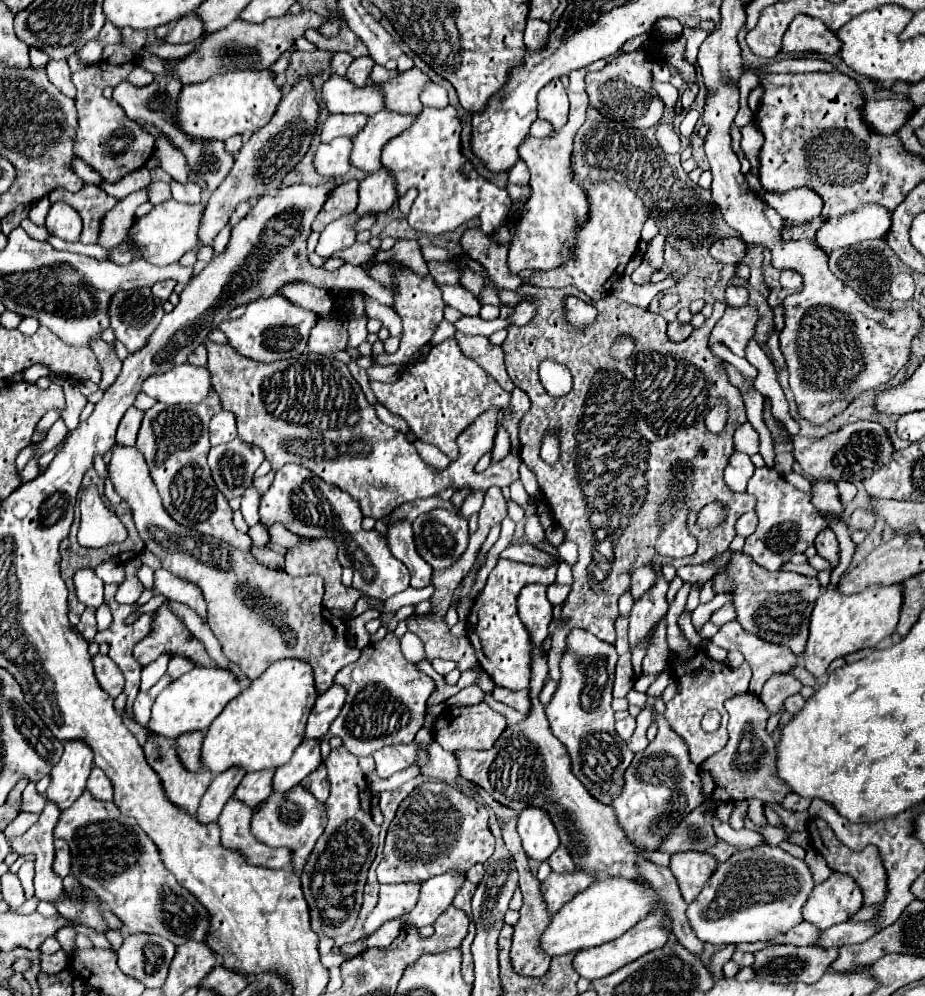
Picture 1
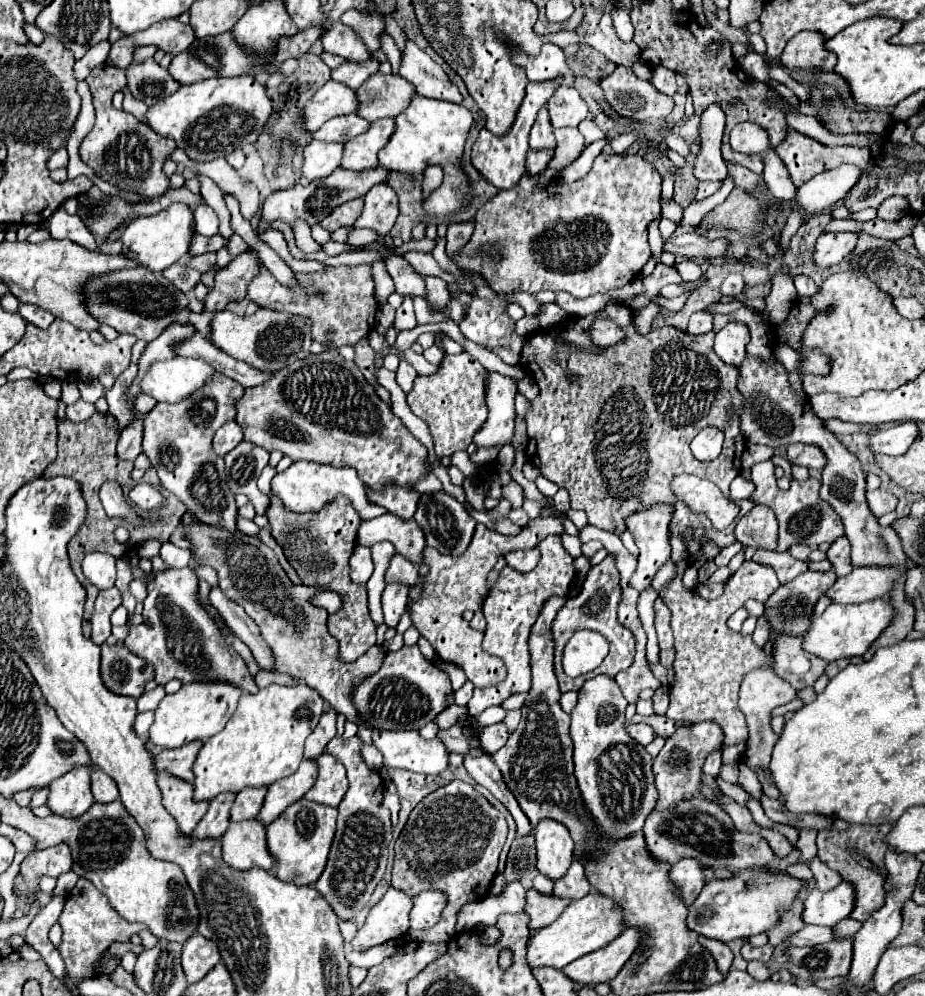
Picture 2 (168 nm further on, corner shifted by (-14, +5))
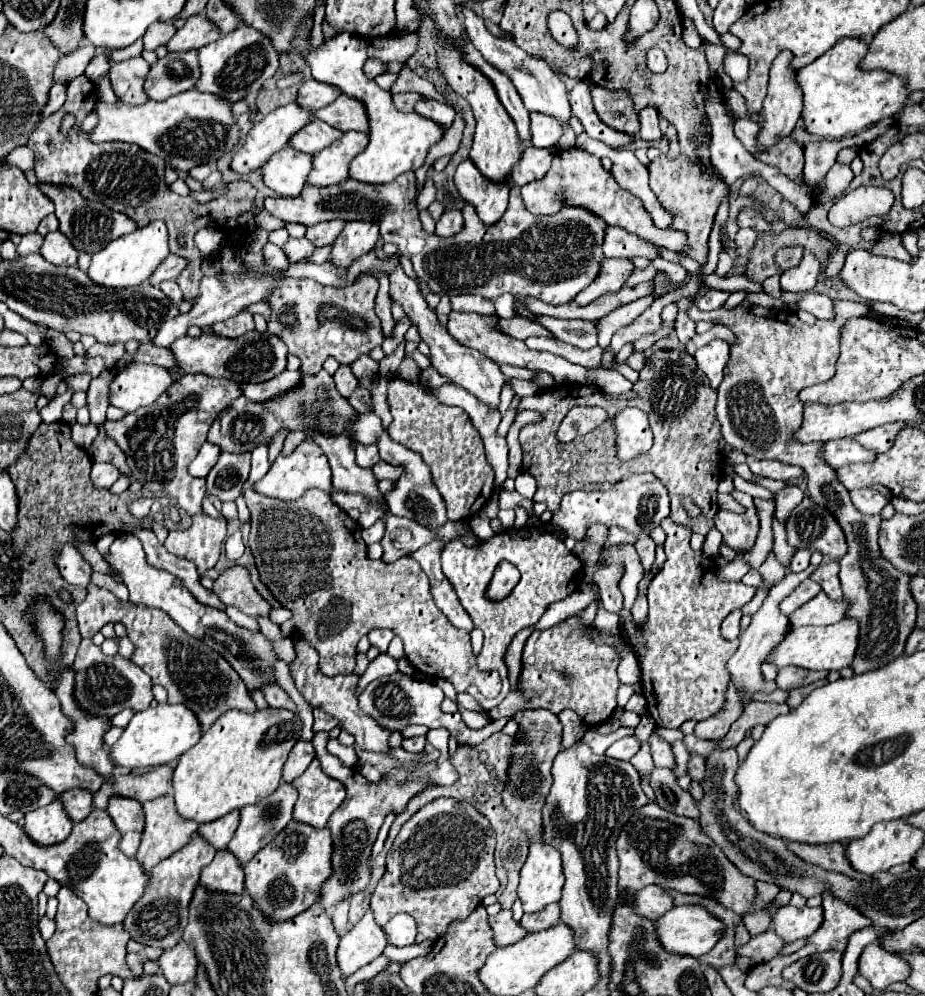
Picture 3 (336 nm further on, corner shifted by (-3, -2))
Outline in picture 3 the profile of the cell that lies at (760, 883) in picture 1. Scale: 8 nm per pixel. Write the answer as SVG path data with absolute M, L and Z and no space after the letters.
M697 904L675 906L671 912L661 916L655 924L659 928L659 940L661 940L663 948L667 948L669 952L675 952L675 954L689 954L695 958L707 954L725 932L725 924L715 914L711 914L707 908L697 906Z

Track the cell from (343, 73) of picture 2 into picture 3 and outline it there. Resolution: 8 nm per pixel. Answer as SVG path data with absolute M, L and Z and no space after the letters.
M311 78L311 80L305 80L305 82L301 84L297 102L299 102L303 108L315 112L315 110L331 104L339 94L341 94L341 90L335 88L333 84L321 84L319 80L313 80L313 78Z

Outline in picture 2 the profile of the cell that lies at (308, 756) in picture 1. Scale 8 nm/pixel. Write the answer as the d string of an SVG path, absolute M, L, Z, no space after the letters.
M302 761L298 771L286 779L276 781L270 785L264 805L260 813L256 815L256 821L260 821L264 827L276 821L294 801L300 801L314 785L318 777L318 769L314 761Z

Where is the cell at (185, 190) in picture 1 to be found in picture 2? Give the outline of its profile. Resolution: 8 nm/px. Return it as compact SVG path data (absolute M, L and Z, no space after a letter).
M198 205L194 209L194 217L196 217L196 233L212 237L218 233L220 227L220 219L218 215L210 209L210 205Z

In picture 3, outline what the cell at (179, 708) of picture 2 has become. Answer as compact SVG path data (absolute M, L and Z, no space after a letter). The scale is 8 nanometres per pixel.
M157 704L137 712L127 724L121 738L111 746L111 758L117 766L145 768L175 762L201 738L201 722L195 712L183 704Z

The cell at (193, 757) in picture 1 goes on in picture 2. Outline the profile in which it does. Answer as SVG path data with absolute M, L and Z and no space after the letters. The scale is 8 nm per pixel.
M194 741L190 745L178 747L178 749L164 749L162 753L158 753L154 757L154 771L156 773L170 773L182 781L192 783L194 781L194 773L192 773L192 765L196 761L196 755L202 747L202 741Z

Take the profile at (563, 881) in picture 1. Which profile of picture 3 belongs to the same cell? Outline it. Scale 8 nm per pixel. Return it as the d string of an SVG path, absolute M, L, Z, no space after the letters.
M501 910L497 916L491 916L489 924L491 924L493 932L495 932L497 946L515 944L515 942L523 940L529 934L519 922L513 920L513 912L511 910Z

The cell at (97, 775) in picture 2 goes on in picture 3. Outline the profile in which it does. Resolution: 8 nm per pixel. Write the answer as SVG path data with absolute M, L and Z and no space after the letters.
M71 788L63 792L61 800L73 822L83 820L93 810L93 792L83 790L83 788Z

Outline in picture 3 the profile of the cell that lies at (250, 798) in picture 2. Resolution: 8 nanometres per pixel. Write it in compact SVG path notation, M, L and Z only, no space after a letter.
M231 810L227 816L207 822L207 824L199 824L199 834L203 838L207 838L215 848L225 848L225 844L231 842L235 828L239 824L239 810Z

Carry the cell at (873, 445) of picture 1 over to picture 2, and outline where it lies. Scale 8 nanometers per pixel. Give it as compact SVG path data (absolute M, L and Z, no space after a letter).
M802 443L788 445L786 447L786 459L792 465L804 465L808 469L822 469L826 465L826 459L818 447L802 445Z

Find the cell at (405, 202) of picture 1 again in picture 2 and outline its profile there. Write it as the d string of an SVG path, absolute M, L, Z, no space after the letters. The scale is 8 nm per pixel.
M440 165L428 167L428 169L424 171L424 193L428 195L428 193L432 193L434 189L438 189L438 187L442 185L442 177L444 177L444 173L442 173L442 167L440 167Z

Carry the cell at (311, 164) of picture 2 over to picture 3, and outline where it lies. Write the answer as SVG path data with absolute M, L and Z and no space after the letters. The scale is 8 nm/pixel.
M285 146L263 166L263 180L279 196L297 196L307 184L311 168L313 154L297 152L295 148Z

